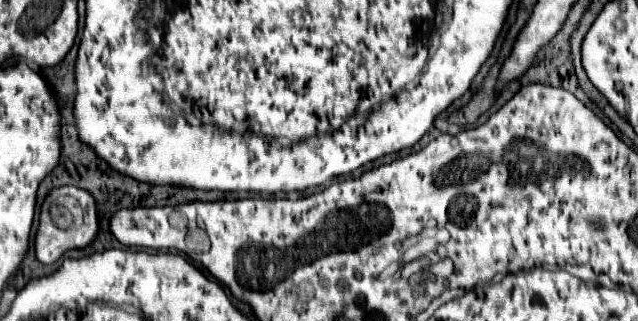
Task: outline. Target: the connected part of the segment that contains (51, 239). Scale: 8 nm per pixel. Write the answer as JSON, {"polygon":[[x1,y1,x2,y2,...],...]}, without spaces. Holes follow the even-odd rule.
{"polygon":[[75,186,57,188,57,190,53,190,53,192,47,196,47,200,45,200,45,204,43,204,41,222,39,222,39,230,37,230,37,238,35,238,35,254,37,254,37,260,43,262,43,264,53,264,53,262,57,262,67,250,83,250,83,248,87,248,87,246,97,238,97,234,99,234,99,216,97,216,97,204,95,204,95,198,91,196,91,192,87,192,87,190,83,190,83,188,75,188],[59,196,73,196,73,198,79,200,81,206,87,206,87,208,85,208,83,224,81,224,79,228,67,228,67,230,63,230,63,228,59,228,59,226,55,226,55,224,51,222,51,218,49,218,49,208,51,208,51,202,53,202,55,198,59,198]]}

